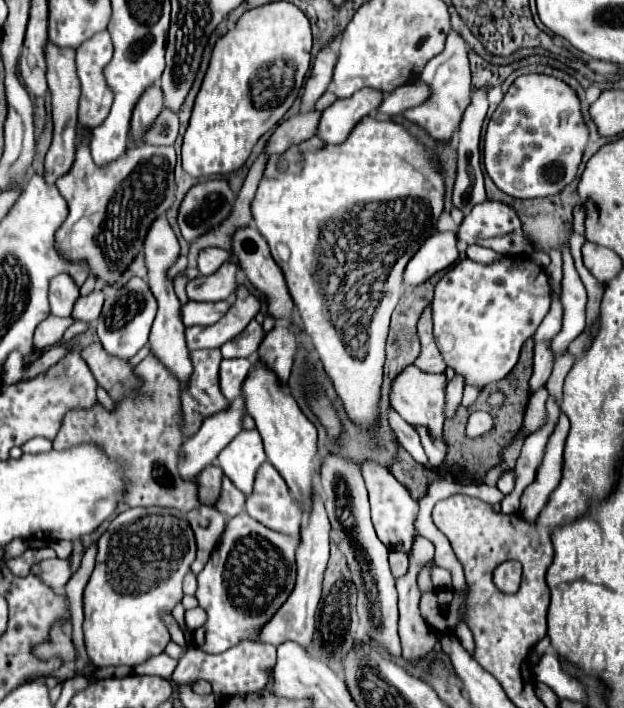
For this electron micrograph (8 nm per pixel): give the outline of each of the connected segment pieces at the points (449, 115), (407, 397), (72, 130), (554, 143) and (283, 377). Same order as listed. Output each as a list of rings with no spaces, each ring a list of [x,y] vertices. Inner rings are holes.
[[[450,32],[446,38],[446,48],[442,54],[434,56],[428,66],[422,70],[420,80],[424,84],[428,84],[430,88],[430,98],[420,104],[414,106],[410,110],[404,112],[404,116],[420,126],[424,126],[432,138],[436,140],[448,140],[456,128],[456,124],[460,122],[466,106],[470,104],[470,66],[468,66],[468,48],[464,44],[464,40],[458,36],[458,32]]]
[[[408,366],[402,374],[396,376],[396,380],[392,382],[392,408],[412,426],[426,426],[426,430],[430,432],[436,448],[446,450],[446,442],[442,436],[442,408],[444,408],[444,388],[446,388],[446,376],[444,374],[426,374],[422,370],[418,370],[416,366]]]
[[[48,42],[46,46],[46,62],[48,62],[48,88],[52,94],[52,118],[54,118],[54,140],[46,154],[46,168],[44,178],[48,182],[56,182],[62,178],[62,174],[70,172],[70,166],[74,164],[76,154],[76,130],[78,130],[78,98],[80,98],[80,80],[76,76],[74,66],[74,48],[56,48]]]
[[[544,74],[514,80],[496,108],[484,138],[484,166],[492,182],[514,198],[544,198],[568,186],[578,170],[588,140],[576,92]]]
[[[274,326],[274,330],[270,330],[264,336],[262,346],[258,348],[258,360],[278,376],[280,386],[288,384],[294,354],[296,354],[296,336],[286,326]]]

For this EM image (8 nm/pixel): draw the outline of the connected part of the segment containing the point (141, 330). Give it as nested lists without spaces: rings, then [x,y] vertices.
[[[132,278],[124,286],[110,288],[104,300],[102,314],[96,324],[96,332],[104,350],[114,358],[130,360],[142,346],[146,346],[154,316],[156,316],[156,298],[152,296],[146,280]]]

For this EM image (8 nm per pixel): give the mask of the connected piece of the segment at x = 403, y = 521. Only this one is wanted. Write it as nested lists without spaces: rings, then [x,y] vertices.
[[[364,462],[362,476],[366,480],[366,488],[370,494],[370,506],[372,506],[372,524],[376,528],[376,534],[380,542],[394,552],[402,552],[410,556],[414,538],[418,538],[418,530],[414,526],[418,516],[418,502],[410,496],[410,492],[396,482],[396,478],[384,468],[374,462]]]

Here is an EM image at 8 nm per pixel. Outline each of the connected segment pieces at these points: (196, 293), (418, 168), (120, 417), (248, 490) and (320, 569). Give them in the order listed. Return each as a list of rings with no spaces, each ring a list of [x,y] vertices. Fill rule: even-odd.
[[[236,256],[224,262],[214,274],[198,276],[186,284],[186,294],[194,302],[218,302],[230,300],[238,288],[240,264]]]
[[[366,116],[354,126],[344,144],[324,144],[314,136],[284,154],[272,156],[252,200],[254,222],[286,276],[304,332],[310,336],[348,418],[372,436],[378,432],[384,346],[390,314],[400,298],[402,272],[436,228],[444,194],[444,174],[434,146],[422,144],[414,134],[392,120]],[[280,242],[290,248],[286,262],[280,262],[276,252]]]
[[[146,356],[136,368],[140,386],[120,400],[114,400],[114,410],[106,410],[100,402],[82,410],[70,410],[54,438],[54,448],[70,448],[84,442],[102,446],[112,458],[130,464],[128,474],[132,480],[130,492],[124,502],[128,506],[164,506],[190,512],[202,506],[198,496],[196,478],[182,478],[178,472],[180,448],[186,442],[182,434],[182,402],[178,380],[154,358]]]
[[[242,430],[218,456],[220,468],[244,496],[252,494],[256,472],[264,462],[266,454],[258,430]]]
[[[314,494],[312,512],[308,516],[308,524],[302,528],[302,534],[300,534],[302,542],[296,552],[296,564],[298,564],[296,586],[294,586],[290,598],[284,602],[284,606],[262,628],[260,636],[264,642],[270,642],[272,646],[280,646],[282,642],[290,640],[290,642],[298,642],[300,646],[306,646],[306,650],[312,650],[314,632],[316,632],[316,608],[318,608],[318,602],[322,596],[322,580],[324,580],[324,572],[326,572],[328,556],[330,556],[328,534],[330,534],[330,522],[328,522],[326,510],[320,502],[320,496]]]

